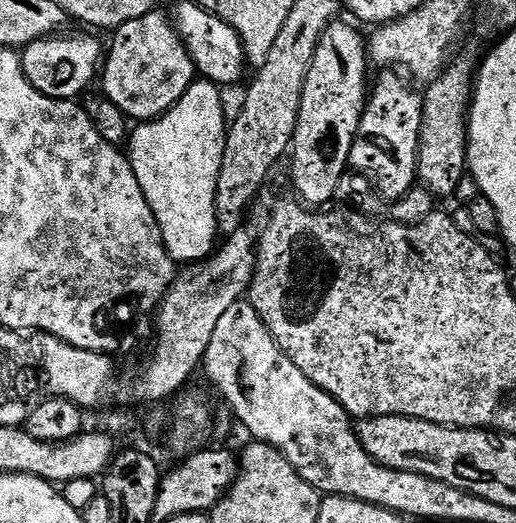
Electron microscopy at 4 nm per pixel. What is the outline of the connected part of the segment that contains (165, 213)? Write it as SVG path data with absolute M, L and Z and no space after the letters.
M194 80L183 92L183 96L175 105L173 105L166 114L151 122L142 122L132 127L131 133L127 139L127 157L135 176L139 180L139 188L143 188L143 196L147 196L147 204L151 204L151 212L155 212L155 220L161 229L161 235L165 241L165 251L169 253L170 258L177 264L192 264L202 261L214 253L215 245L213 241L217 238L219 227L217 225L217 181L219 172L223 164L223 152L225 151L225 136L227 133L227 118L225 122L225 102L221 99L223 94L222 87L215 82L204 80Z

